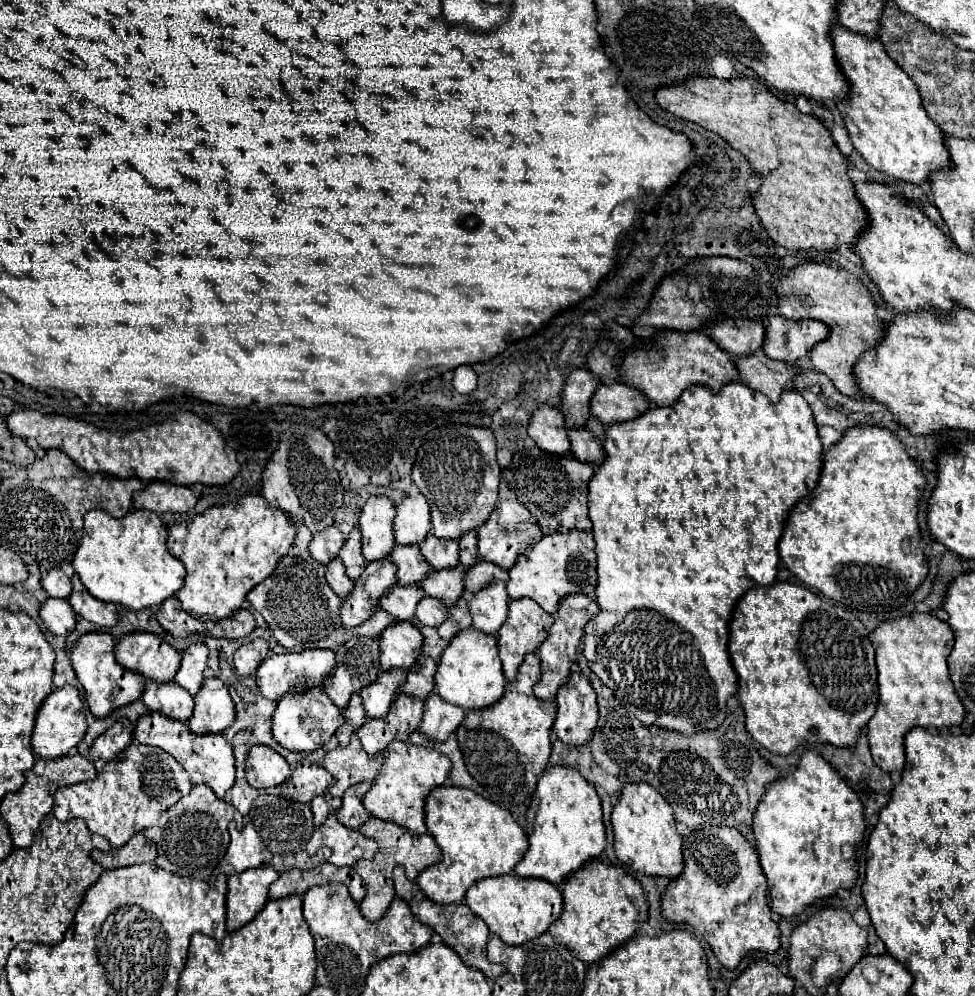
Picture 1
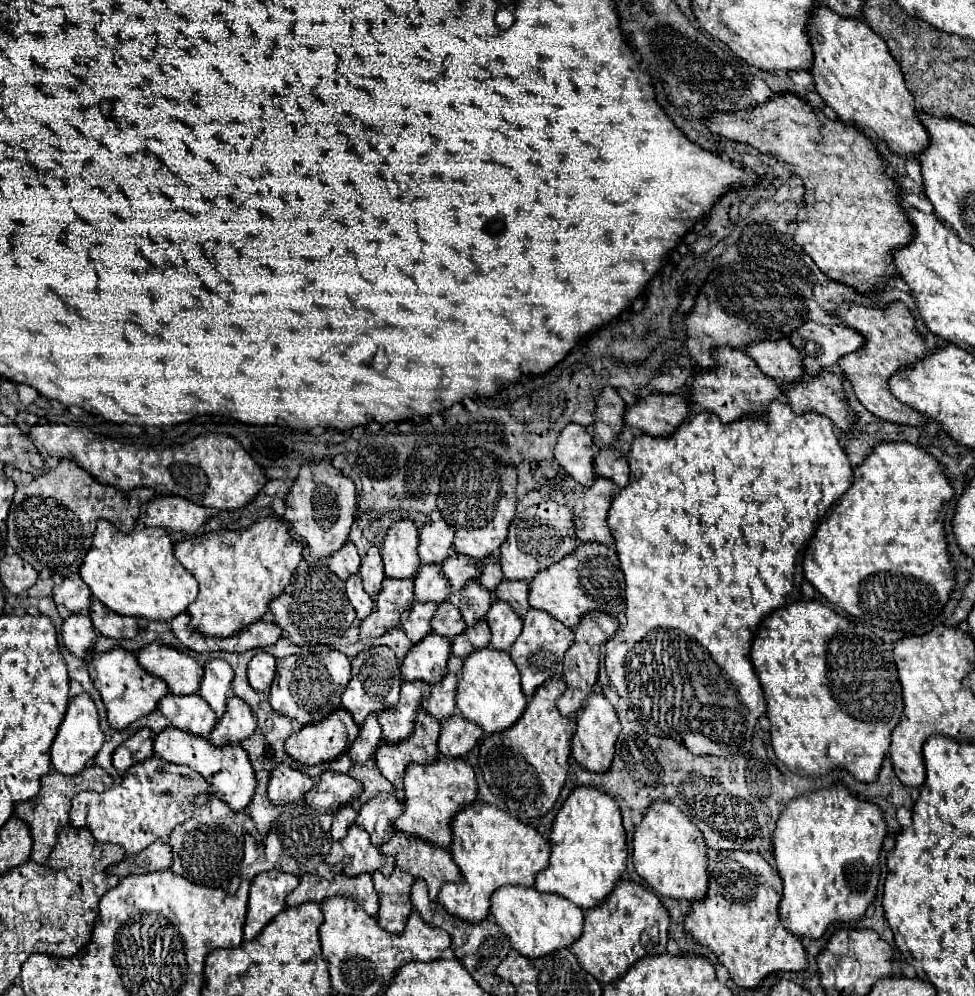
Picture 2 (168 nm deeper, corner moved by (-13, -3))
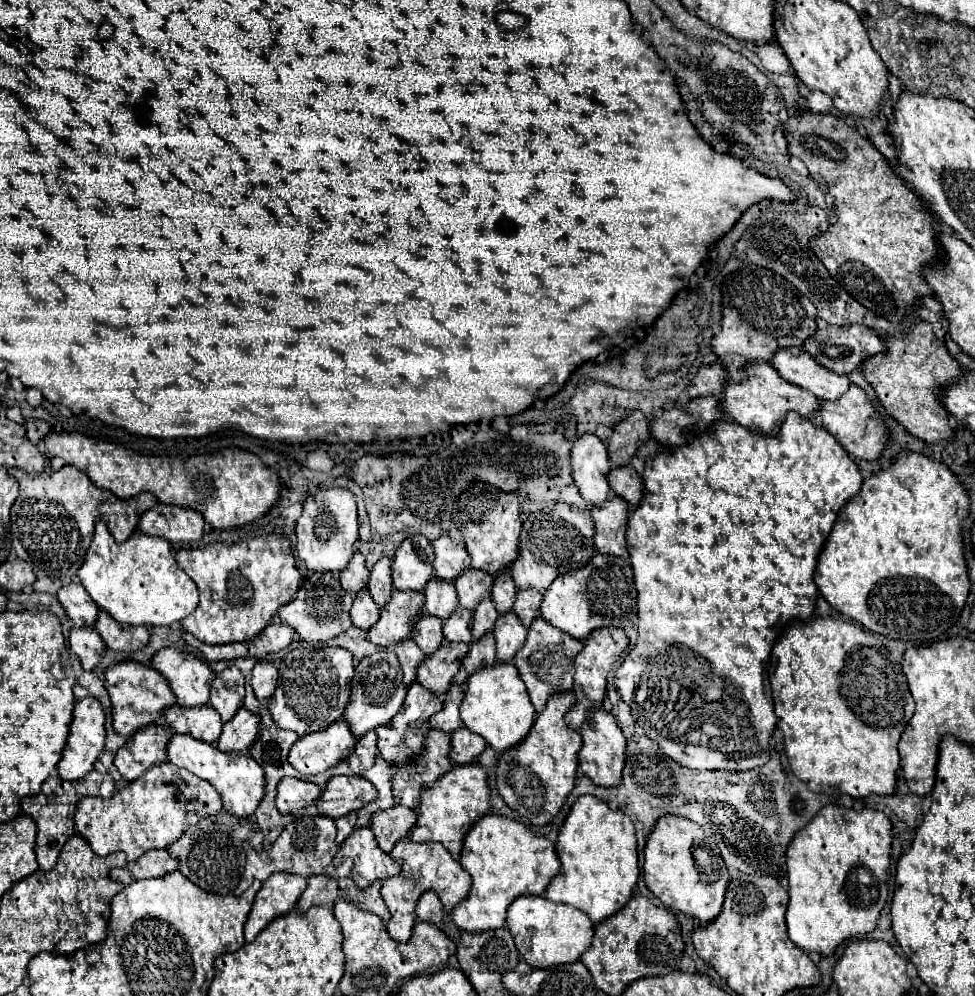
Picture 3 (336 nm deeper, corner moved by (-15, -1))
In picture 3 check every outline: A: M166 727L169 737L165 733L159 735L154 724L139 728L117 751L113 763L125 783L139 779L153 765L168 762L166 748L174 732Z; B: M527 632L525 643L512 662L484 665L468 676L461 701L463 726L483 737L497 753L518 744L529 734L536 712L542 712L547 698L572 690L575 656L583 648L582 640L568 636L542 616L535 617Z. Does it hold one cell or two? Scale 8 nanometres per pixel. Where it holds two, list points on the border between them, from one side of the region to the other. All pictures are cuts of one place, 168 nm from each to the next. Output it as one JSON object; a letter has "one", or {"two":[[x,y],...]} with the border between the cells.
{"A":"one","B":{"two":[[512,662],[525,685],[527,696],[536,711]]}}

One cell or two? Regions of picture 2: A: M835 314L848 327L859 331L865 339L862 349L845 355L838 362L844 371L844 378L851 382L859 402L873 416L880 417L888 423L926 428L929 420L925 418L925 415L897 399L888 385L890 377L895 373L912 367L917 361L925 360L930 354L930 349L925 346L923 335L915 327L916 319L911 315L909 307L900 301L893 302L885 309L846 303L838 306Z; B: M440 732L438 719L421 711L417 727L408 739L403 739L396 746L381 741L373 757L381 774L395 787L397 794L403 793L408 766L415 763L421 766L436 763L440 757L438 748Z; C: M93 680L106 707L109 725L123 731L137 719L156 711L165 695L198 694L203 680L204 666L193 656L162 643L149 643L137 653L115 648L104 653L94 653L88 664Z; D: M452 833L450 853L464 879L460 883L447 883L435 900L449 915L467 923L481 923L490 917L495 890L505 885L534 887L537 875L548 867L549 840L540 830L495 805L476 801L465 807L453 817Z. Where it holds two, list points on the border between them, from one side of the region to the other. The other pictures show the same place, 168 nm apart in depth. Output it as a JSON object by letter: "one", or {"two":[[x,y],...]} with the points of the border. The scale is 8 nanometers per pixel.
{"A":"one","B":"one","C":{"two":[[136,653],[138,663],[148,672],[158,676],[166,684],[170,692]]},"D":"one"}

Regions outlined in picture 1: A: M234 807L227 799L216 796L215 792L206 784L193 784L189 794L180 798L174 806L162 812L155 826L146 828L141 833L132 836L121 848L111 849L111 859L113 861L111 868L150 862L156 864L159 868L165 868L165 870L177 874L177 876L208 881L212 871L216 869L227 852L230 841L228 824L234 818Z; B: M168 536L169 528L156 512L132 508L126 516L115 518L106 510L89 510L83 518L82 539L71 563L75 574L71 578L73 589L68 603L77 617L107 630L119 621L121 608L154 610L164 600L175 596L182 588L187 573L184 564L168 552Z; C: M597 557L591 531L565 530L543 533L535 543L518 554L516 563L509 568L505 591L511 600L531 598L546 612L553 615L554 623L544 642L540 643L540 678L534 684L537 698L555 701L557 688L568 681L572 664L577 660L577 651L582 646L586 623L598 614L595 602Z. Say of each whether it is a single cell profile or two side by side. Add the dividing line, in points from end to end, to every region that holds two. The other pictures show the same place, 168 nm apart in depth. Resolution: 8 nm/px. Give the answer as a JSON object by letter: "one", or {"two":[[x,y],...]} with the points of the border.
{"A":{"two":[[141,832],[156,846],[156,855],[153,862]]},"B":{"two":[[75,572],[79,581],[95,598],[115,603],[120,608]]},"C":{"two":[[594,599],[584,592],[568,593],[557,603],[553,615]]}}

